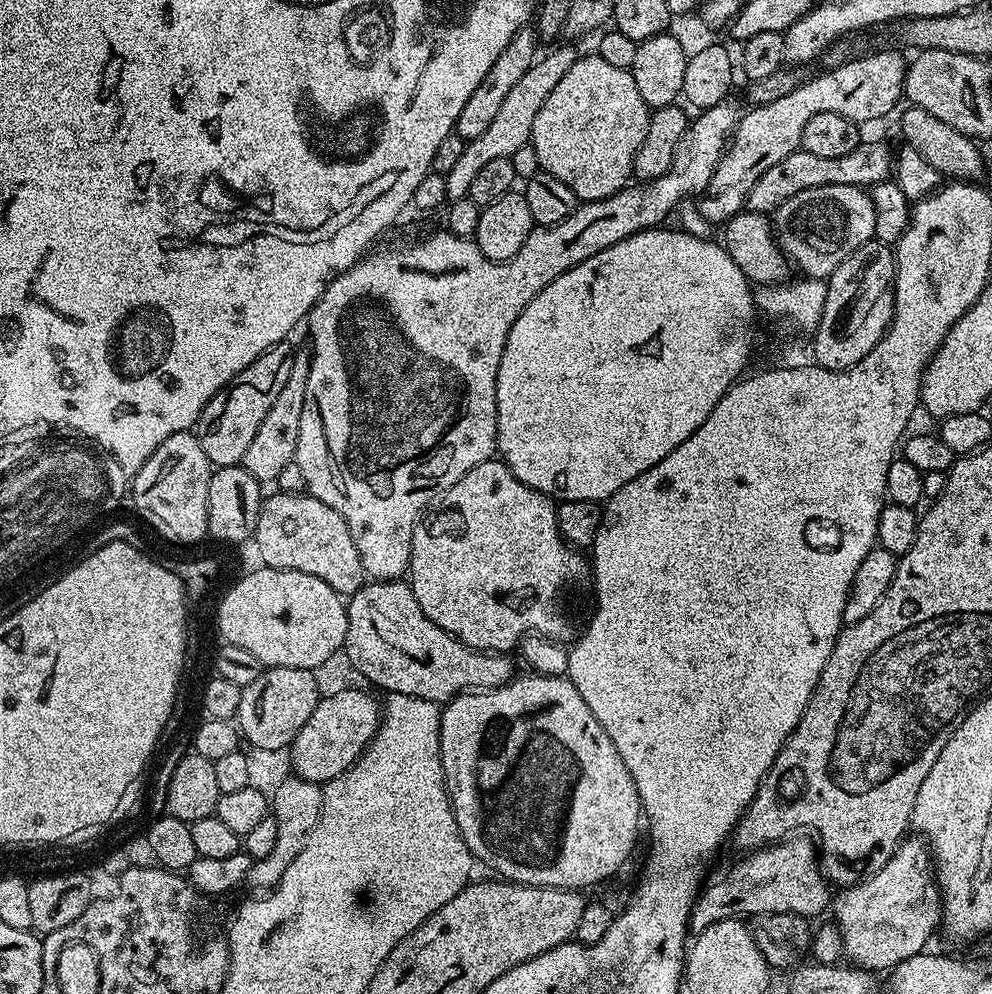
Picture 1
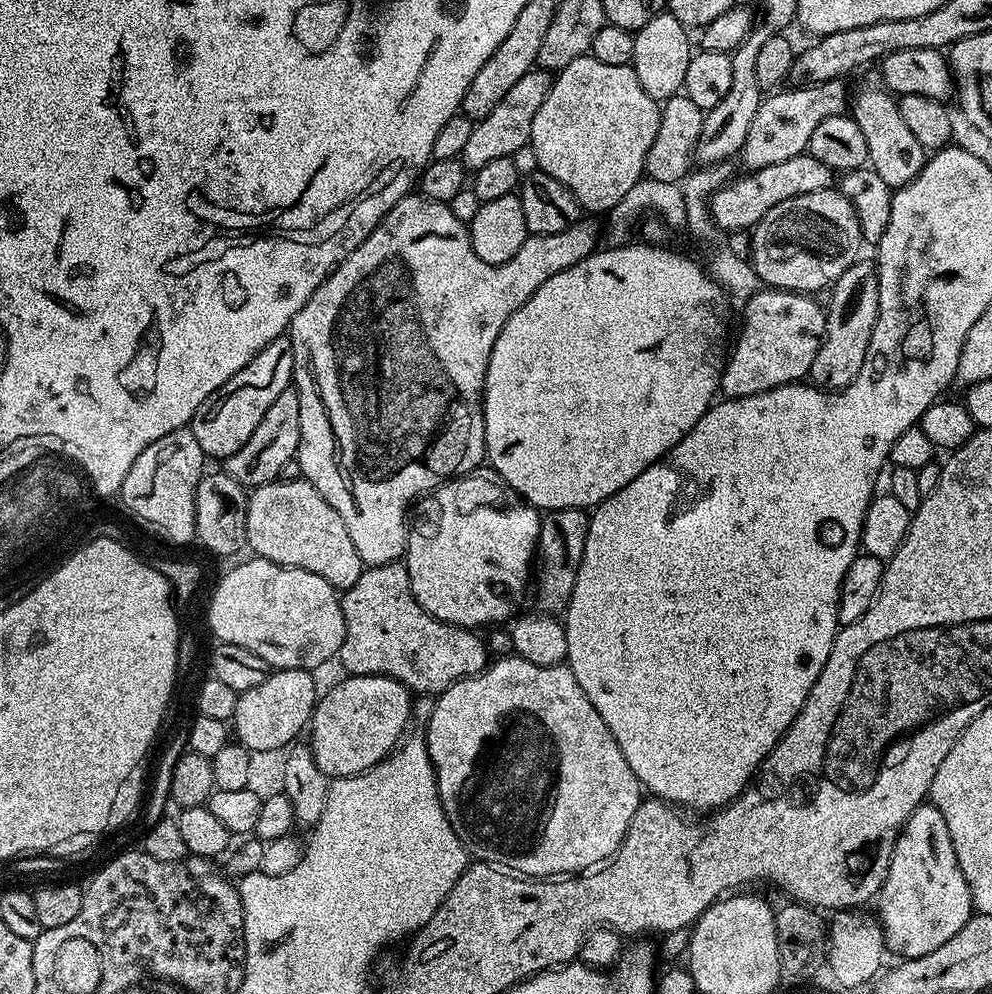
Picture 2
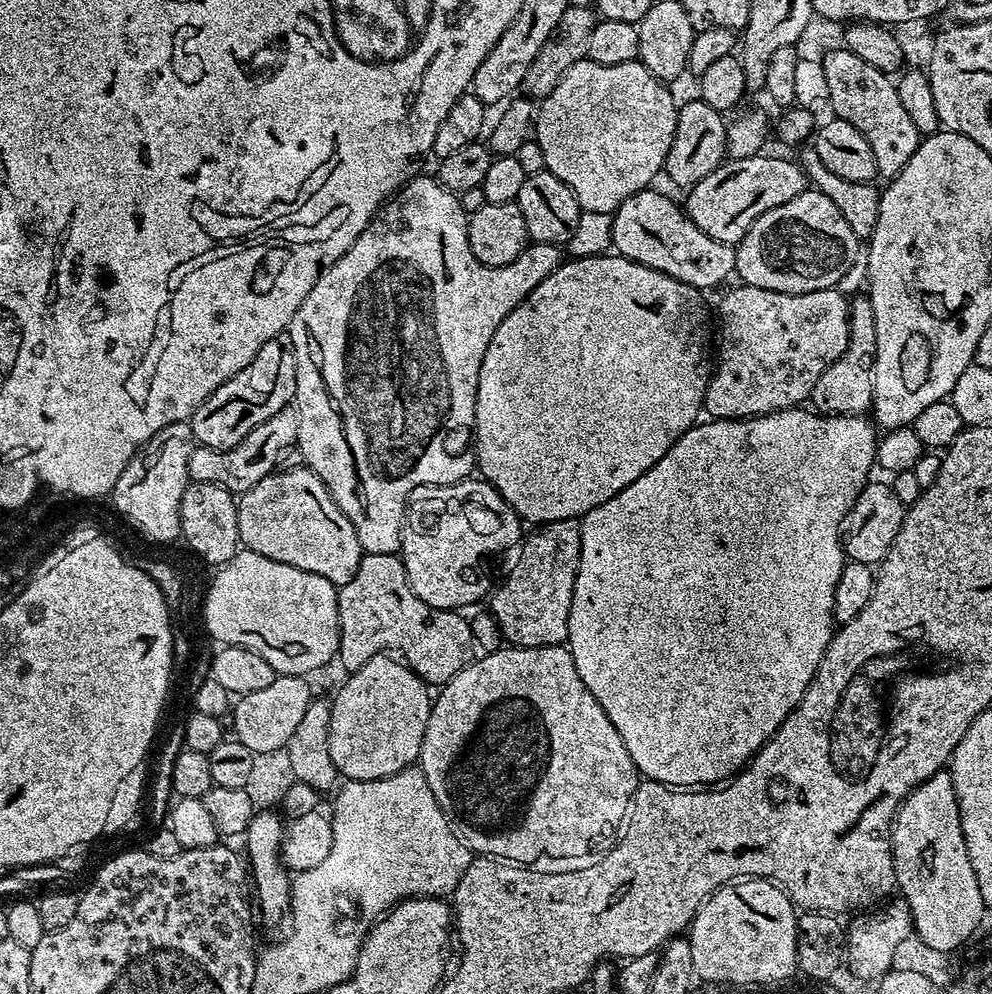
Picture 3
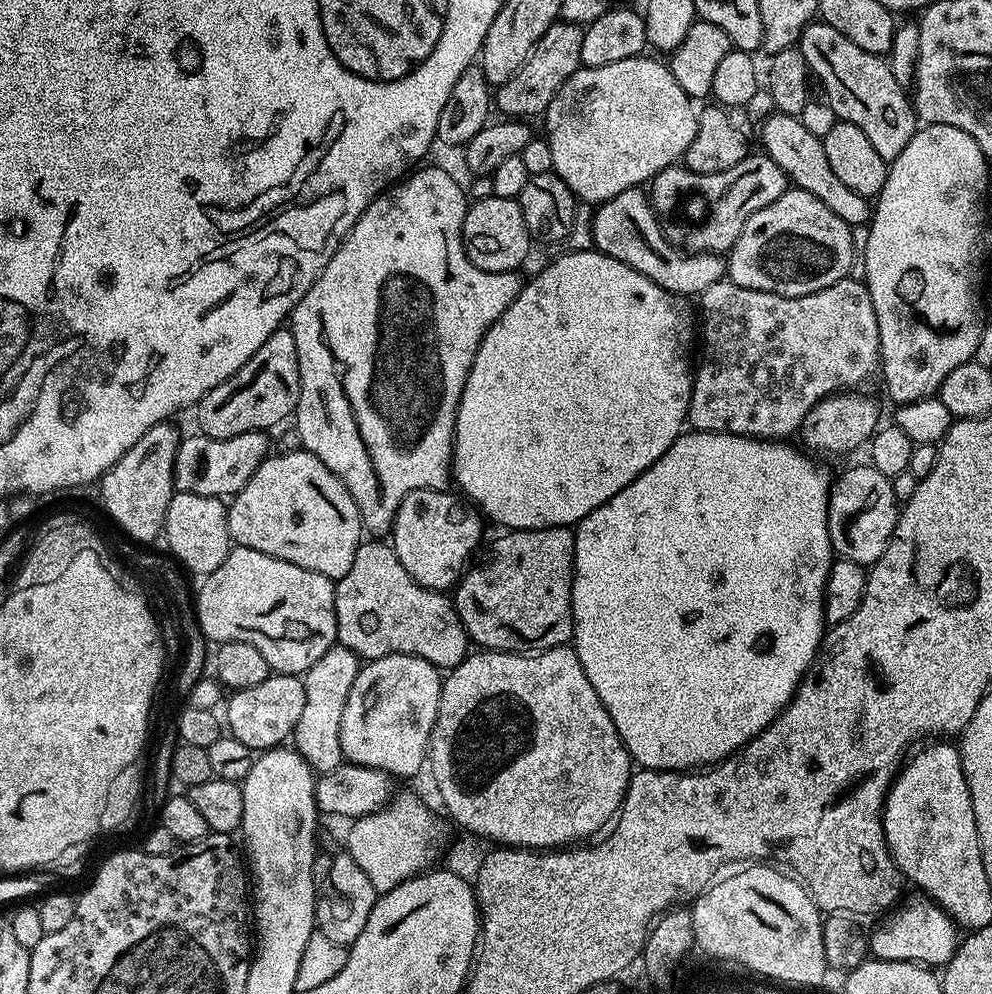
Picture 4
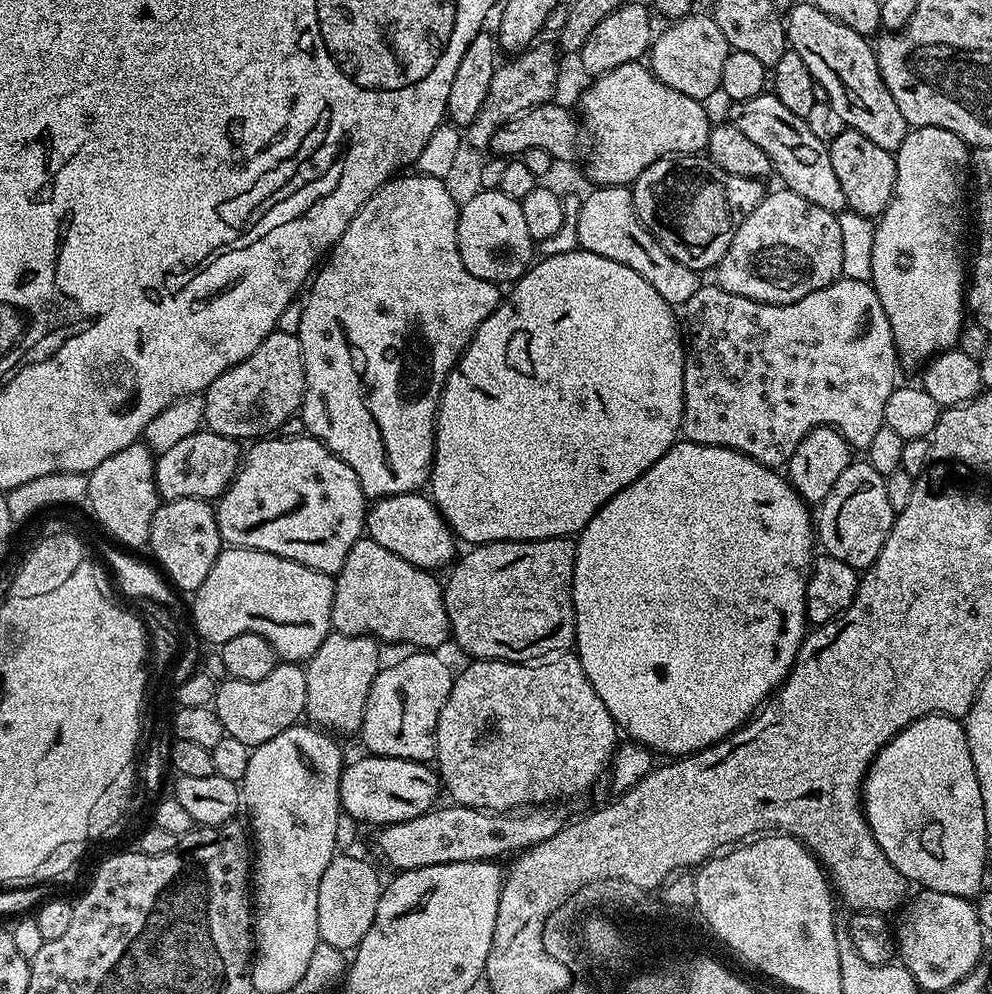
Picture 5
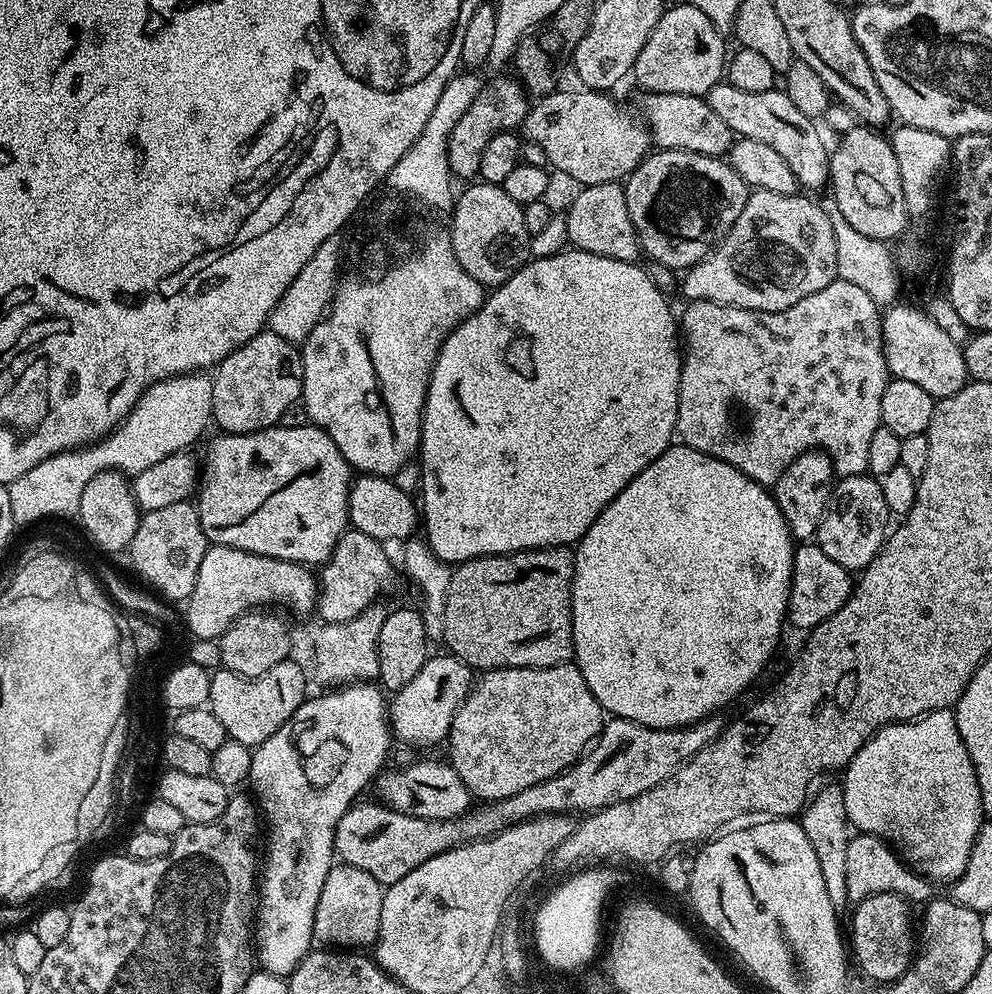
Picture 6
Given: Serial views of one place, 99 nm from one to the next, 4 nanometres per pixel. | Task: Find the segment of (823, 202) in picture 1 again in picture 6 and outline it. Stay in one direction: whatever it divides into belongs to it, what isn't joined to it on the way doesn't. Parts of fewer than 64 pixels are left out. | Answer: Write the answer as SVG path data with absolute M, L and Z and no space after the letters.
M753 191L742 209L742 214L720 241L718 247L704 260L687 269L684 276L684 300L709 300L735 308L777 312L818 294L822 286L830 286L836 275L837 251L834 227L830 218L820 209L815 199L807 200L804 194L783 196L769 192Z

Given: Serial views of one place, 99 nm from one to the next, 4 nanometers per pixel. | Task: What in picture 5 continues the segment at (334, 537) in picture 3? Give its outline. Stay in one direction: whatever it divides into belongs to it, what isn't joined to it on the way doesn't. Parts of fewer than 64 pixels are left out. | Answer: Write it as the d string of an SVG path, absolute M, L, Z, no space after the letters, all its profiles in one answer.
M311 434L260 438L252 446L249 452L247 449L243 453L236 477L215 505L221 541L233 548L253 548L278 554L335 577L342 570L346 554L350 554L354 542L361 540L366 532L366 497L360 476L354 474L351 466L337 456L323 439Z

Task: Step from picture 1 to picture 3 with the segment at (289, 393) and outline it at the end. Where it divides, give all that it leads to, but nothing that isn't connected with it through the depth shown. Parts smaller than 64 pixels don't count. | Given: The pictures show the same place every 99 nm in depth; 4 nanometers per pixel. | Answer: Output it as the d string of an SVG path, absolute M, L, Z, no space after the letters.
M289 406L270 414L266 422L254 426L236 448L193 447L188 467L189 481L214 482L234 494L249 492L262 478L271 476L277 471L278 453L286 446L296 443L298 438L298 410Z

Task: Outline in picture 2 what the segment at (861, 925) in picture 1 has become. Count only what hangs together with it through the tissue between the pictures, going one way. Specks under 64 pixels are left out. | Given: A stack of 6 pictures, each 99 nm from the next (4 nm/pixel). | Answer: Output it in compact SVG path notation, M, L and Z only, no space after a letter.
M925 802L912 811L911 818L904 824L900 837L892 851L892 861L884 884L880 888L878 897L880 912L878 919L884 929L886 948L889 953L897 952L897 957L911 958L925 956L930 950L938 950L942 942L954 938L962 926L974 914L972 891L958 866L958 858L954 854L954 842L950 838L950 830L946 826L946 818L931 802Z

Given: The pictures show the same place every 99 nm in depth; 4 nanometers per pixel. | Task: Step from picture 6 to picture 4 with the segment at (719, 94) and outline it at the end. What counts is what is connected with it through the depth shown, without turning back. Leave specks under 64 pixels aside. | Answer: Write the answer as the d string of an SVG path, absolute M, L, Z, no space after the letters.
M773 111L771 115L760 128L760 140L764 143L763 155L770 157L795 187L814 194L818 202L826 202L827 208L834 210L834 214L838 214L842 222L849 226L867 225L872 219L873 201L862 194L854 194L854 190L850 190L850 186L844 185L838 174L834 174L834 169L826 158L823 139L819 135L815 136L803 124L803 119L777 111Z

